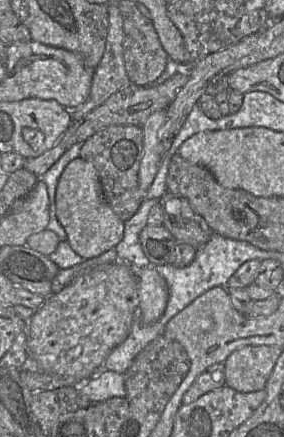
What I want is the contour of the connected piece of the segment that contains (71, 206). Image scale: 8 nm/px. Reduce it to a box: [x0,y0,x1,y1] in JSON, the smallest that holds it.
[55,157,124,259]

